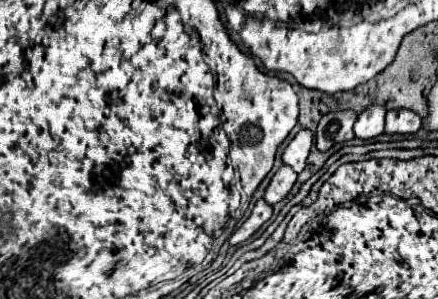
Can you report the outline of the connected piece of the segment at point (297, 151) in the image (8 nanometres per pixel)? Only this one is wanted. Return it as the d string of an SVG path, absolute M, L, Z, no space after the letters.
M301 129L295 139L287 145L287 149L283 151L283 163L291 165L297 173L303 171L305 167L305 161L307 161L307 155L309 155L309 149L313 145L313 131L311 129Z

